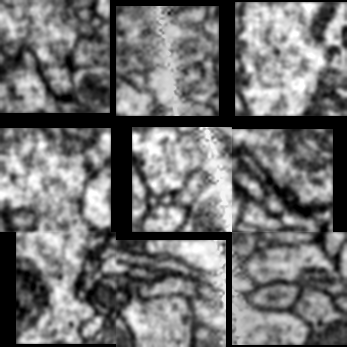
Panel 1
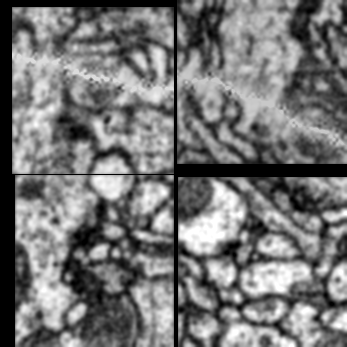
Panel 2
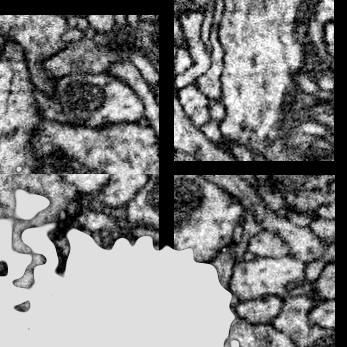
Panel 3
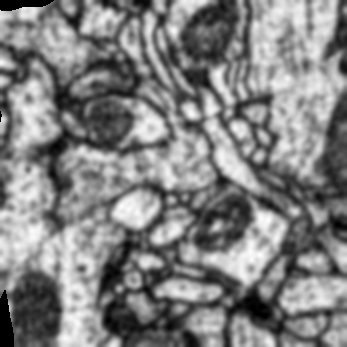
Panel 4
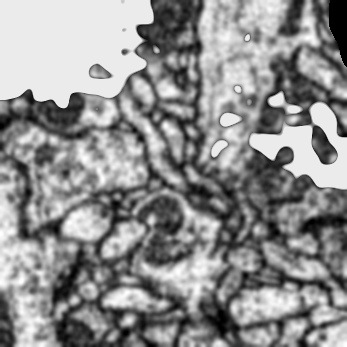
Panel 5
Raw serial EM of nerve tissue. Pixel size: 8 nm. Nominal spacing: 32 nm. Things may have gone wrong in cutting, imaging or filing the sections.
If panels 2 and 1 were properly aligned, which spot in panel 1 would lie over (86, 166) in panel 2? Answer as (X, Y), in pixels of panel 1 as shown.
(78, 190)

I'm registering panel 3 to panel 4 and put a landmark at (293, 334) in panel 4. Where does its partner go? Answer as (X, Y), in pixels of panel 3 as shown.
(242, 318)

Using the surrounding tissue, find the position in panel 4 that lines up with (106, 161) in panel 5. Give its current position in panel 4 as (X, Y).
(174, 161)

